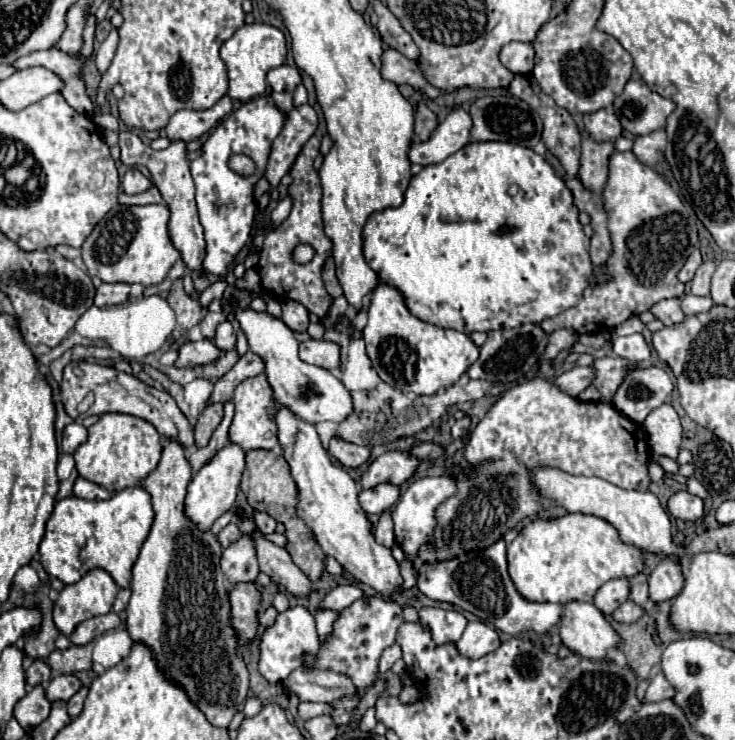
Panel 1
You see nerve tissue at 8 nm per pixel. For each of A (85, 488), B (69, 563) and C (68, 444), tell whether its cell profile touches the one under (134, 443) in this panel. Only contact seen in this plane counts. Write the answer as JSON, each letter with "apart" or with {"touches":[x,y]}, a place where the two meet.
{"A":{"touches":[96,483]},"B":{"touches":[128,487]},"C":{"touches":[83,442]}}

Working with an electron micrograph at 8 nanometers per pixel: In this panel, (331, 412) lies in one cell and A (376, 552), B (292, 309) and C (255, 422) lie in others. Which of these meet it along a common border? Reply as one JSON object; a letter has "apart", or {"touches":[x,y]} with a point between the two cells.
{"A":{"touches":[296,415]},"B":{"touches":[286,325]},"C":{"touches":[271,388]}}

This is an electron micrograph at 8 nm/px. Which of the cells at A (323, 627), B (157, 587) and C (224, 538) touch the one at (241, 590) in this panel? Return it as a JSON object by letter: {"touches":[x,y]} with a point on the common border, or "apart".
{"A":"apart","B":{"touches":[229,617]},"C":"apart"}

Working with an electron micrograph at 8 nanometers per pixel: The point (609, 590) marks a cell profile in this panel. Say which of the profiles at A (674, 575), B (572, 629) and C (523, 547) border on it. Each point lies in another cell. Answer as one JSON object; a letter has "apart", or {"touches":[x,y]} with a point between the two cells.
{"A":"apart","B":{"touches":[600,611]},"C":{"touches":[605,582]}}

